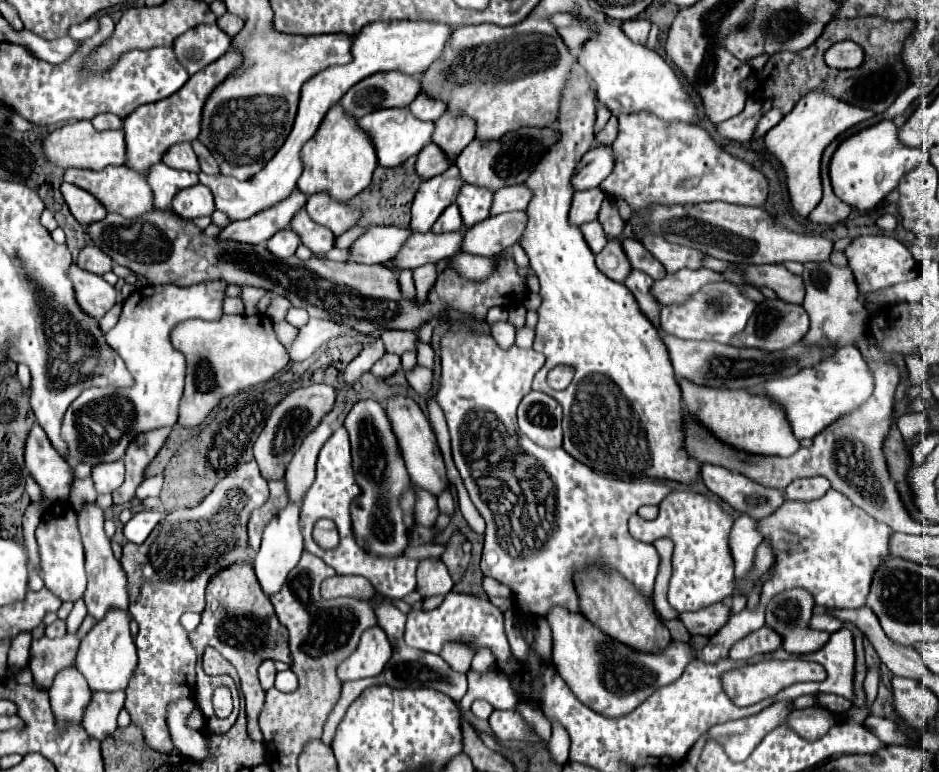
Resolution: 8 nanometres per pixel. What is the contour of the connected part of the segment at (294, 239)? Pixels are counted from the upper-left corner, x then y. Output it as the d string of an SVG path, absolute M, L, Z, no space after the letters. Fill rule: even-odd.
M285 228L285 230L277 232L275 236L271 236L265 248L267 248L275 258L289 258L289 256L295 254L297 246L299 246L299 236L297 236L293 230Z

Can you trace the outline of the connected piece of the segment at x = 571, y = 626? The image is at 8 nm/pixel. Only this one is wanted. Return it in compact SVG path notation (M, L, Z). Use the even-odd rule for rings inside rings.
M553 608L547 620L553 632L553 664L557 672L577 700L603 716L623 716L633 712L657 688L675 682L683 668L695 658L689 644L671 644L659 654L635 652L621 642L603 636L603 632L589 624L581 614L571 614L565 608Z

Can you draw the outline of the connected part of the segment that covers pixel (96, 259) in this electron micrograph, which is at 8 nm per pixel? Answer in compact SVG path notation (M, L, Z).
M87 244L81 248L79 256L77 256L77 266L93 272L97 276L103 276L105 272L109 272L113 268L113 260L109 260L109 256L105 256L97 246Z

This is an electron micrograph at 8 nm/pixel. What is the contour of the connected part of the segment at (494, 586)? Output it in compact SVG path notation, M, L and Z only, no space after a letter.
M483 578L483 588L485 588L485 592L487 592L487 596L489 598L493 598L493 596L503 596L503 598L511 598L511 592L509 592L509 588L505 588L503 584L497 584L497 580L493 580L493 578Z

